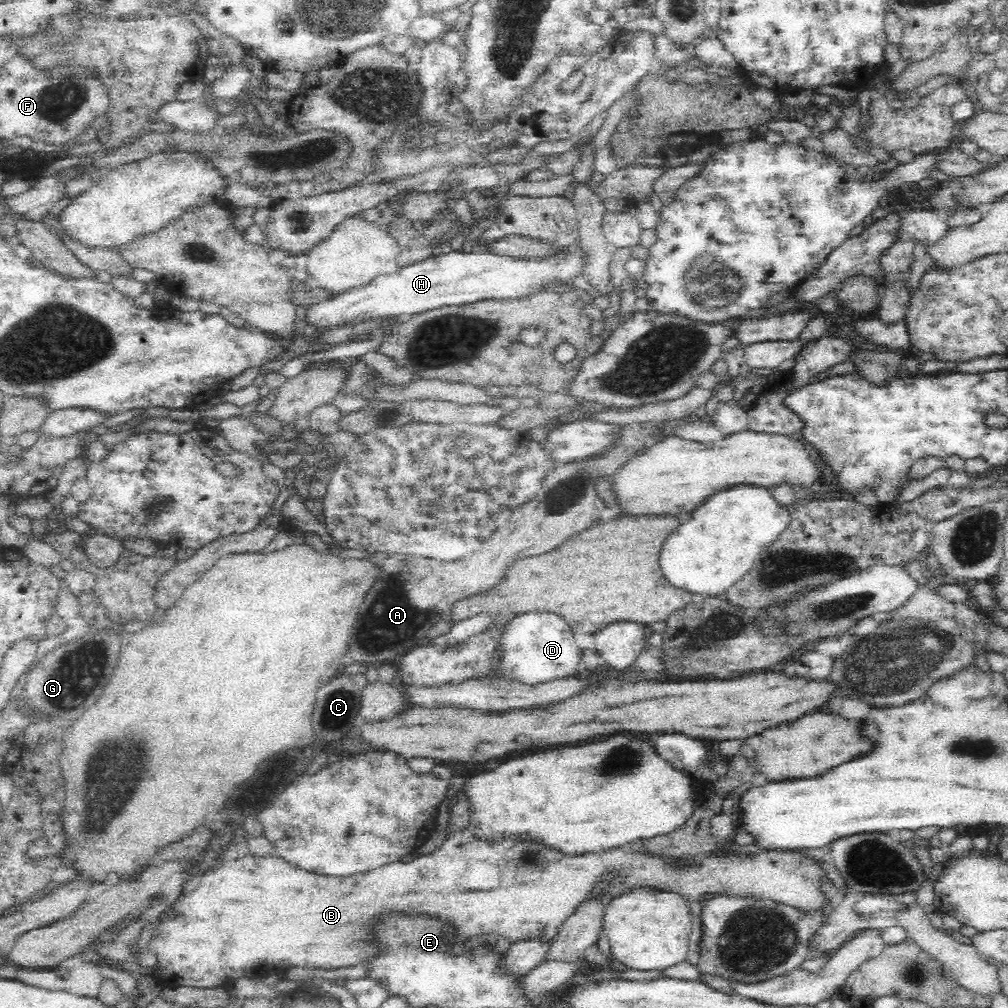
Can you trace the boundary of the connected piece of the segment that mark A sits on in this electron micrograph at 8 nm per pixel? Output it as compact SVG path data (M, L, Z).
M624 426L623 439L609 452L601 457L589 460L571 462L568 464L559 464L553 468L549 475L546 475L545 481L536 493L536 496L523 504L521 507L515 508L510 520L506 523L506 528L500 528L492 535L490 540L484 544L484 552L474 552L470 556L464 556L462 560L456 562L448 562L448 564L434 564L432 568L432 559L424 560L414 555L390 554L388 560L383 560L382 578L378 582L386 582L384 590L380 592L380 596L376 596L376 584L374 588L368 592L365 602L360 610L360 620L354 624L354 632L352 638L358 646L358 650L364 652L364 660L366 666L384 666L386 660L394 660L399 656L406 656L412 650L415 650L419 644L425 642L425 636L428 630L435 626L439 620L449 618L454 604L458 604L462 600L474 596L484 591L492 589L503 579L505 570L516 560L522 560L526 556L536 556L542 552L548 552L552 548L556 548L558 544L562 544L568 536L578 534L582 530L586 530L598 521L598 514L603 506L603 500L597 498L594 490L594 480L597 475L610 476L614 474L624 460L633 452L644 448L641 441L637 439L638 434L629 426Z

